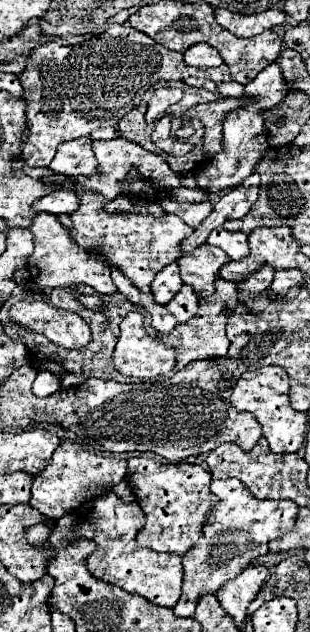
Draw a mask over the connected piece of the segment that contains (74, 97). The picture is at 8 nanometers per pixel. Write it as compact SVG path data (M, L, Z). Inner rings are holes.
M128 23L112 25L82 45L62 47L54 41L40 45L26 59L26 69L20 75L28 103L28 141L22 149L24 163L30 167L48 167L60 143L86 137L98 127L116 127L118 119L140 103L152 83L166 79L184 81L190 75L214 81L224 97L244 95L244 85L230 79L228 65L222 63L212 69L188 67L182 61L182 53L162 47Z

